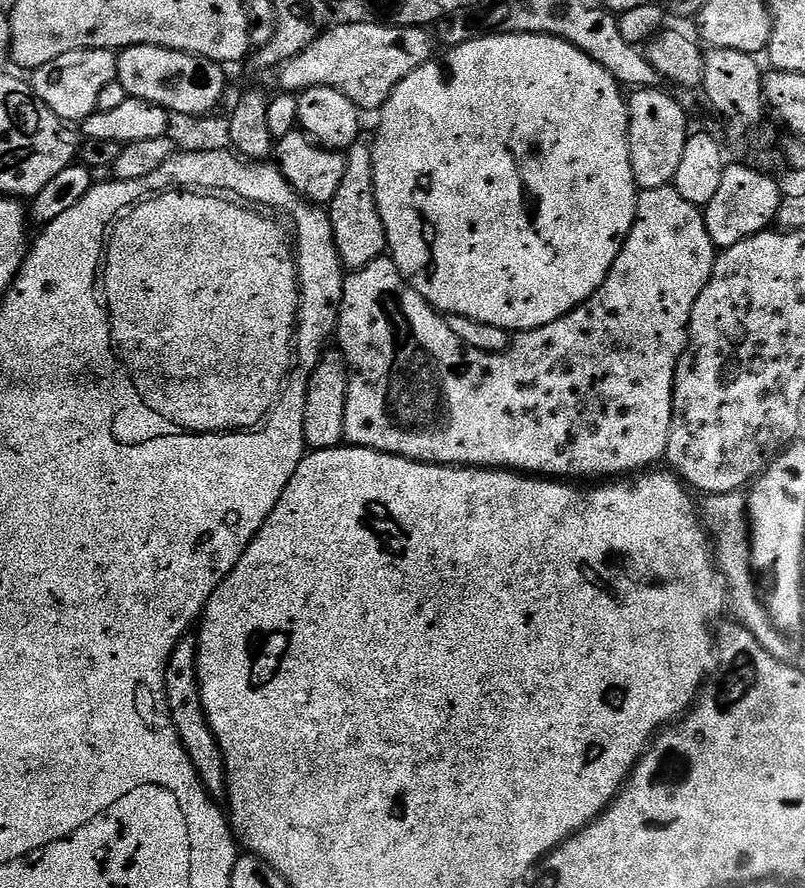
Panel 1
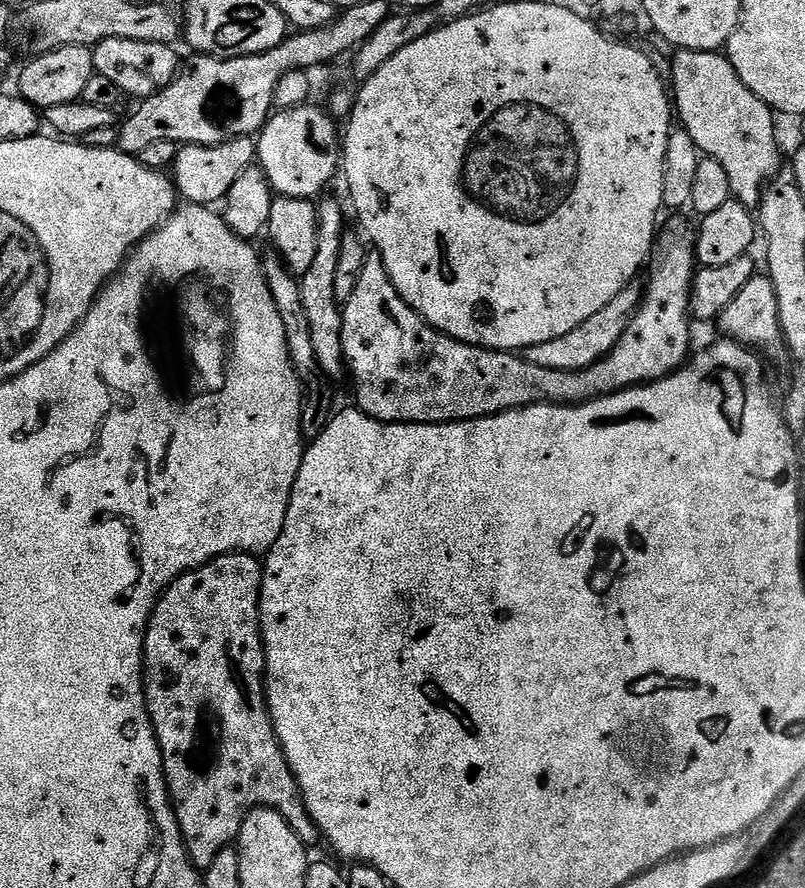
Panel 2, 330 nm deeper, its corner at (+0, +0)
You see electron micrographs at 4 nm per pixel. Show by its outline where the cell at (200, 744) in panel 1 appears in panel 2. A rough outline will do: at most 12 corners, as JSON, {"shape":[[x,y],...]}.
{"shape":[[261,561],[184,572],[144,635],[200,870],[272,808],[321,839],[268,716]]}

